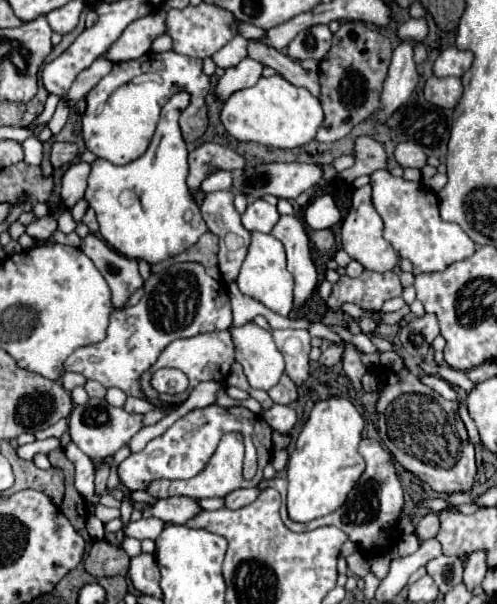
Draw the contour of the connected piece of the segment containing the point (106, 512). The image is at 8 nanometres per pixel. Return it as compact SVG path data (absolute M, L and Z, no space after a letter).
M97 503L97 507L95 507L95 515L97 515L103 523L107 523L107 521L119 517L119 509L111 509L111 507L105 507L105 505Z

